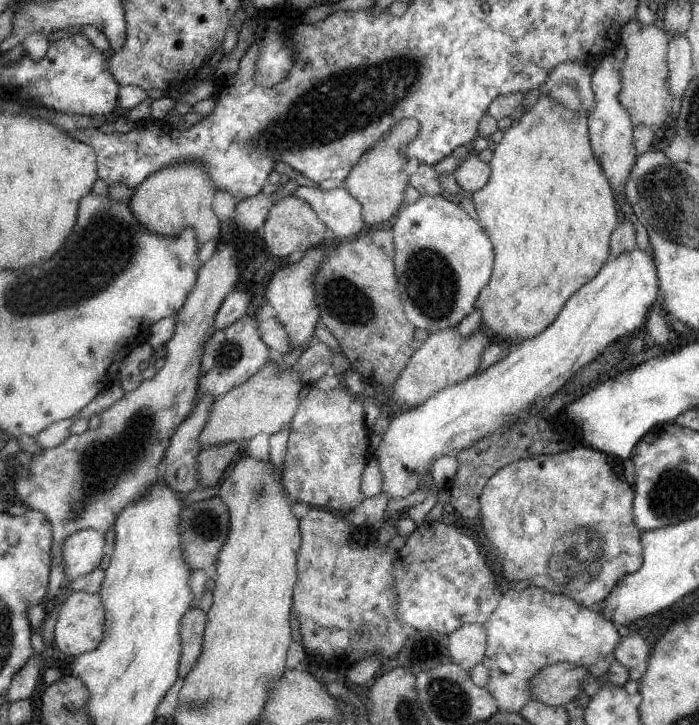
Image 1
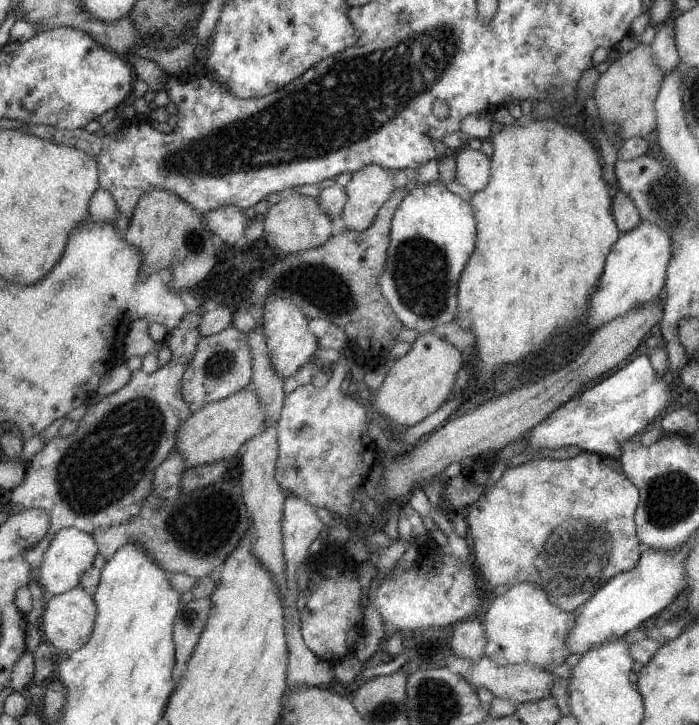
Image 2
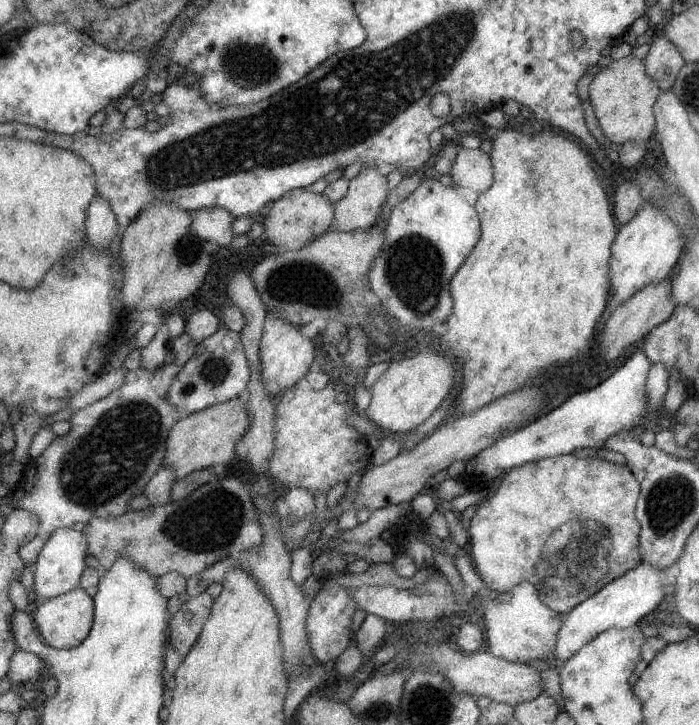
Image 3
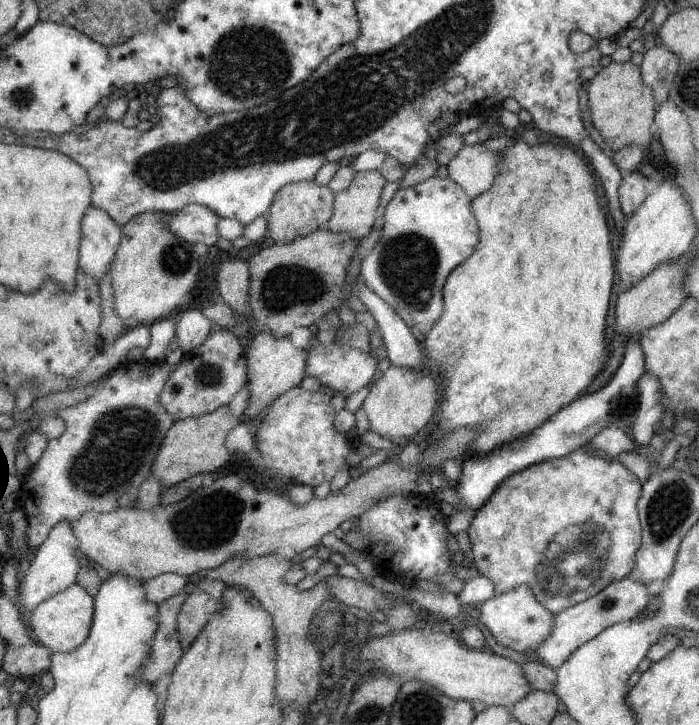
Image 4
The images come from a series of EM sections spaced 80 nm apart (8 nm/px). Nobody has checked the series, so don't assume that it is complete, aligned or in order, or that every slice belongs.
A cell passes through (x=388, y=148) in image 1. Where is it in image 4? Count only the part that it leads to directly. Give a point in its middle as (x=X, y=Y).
(x=354, y=210)

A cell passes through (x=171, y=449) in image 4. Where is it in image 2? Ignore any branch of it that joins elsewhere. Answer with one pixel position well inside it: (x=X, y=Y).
(x=217, y=432)

